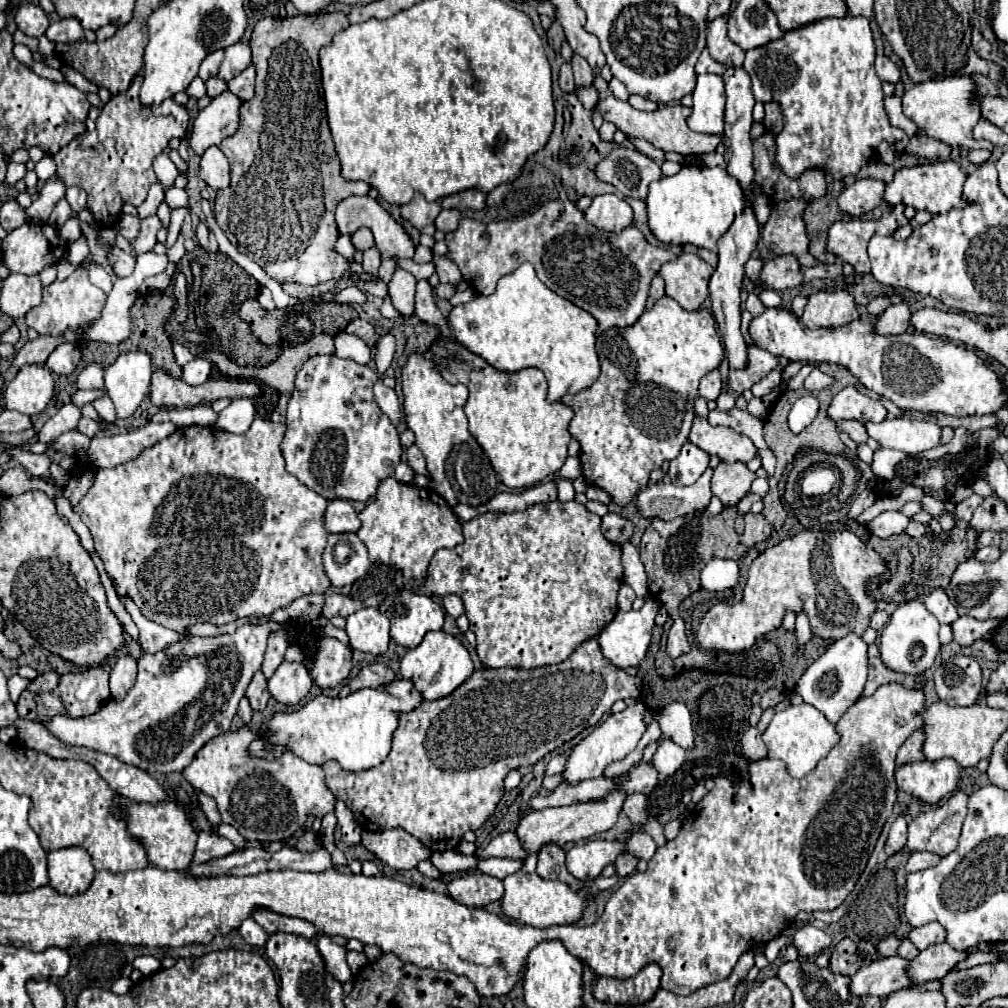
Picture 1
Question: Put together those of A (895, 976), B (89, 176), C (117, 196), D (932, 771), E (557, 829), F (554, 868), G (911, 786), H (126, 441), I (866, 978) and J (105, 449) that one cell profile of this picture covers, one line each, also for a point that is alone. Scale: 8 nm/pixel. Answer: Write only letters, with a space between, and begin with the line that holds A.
A I
B C
D G
E
F
H J

